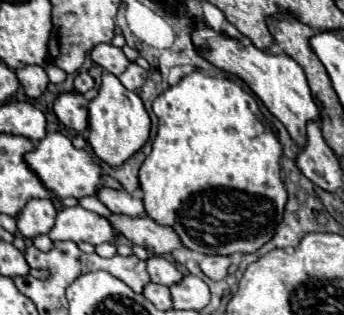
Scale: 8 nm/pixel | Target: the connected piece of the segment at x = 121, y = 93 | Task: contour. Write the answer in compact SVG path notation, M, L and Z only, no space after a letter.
M104 71L102 85L98 95L88 105L90 111L90 137L88 143L92 145L98 159L106 161L112 167L122 165L128 157L132 157L150 137L150 117L144 109L142 99L138 93L130 93L116 75Z

